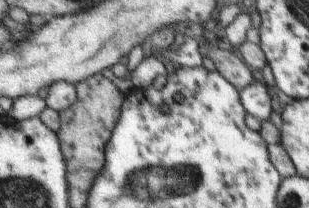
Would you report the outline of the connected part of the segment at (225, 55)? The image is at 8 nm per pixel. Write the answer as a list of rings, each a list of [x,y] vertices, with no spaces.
[[[202,42],[202,53],[209,57],[215,66],[241,91],[246,89],[255,79],[255,72],[250,64],[245,62],[235,51],[225,50],[221,45],[212,46],[209,42]]]

